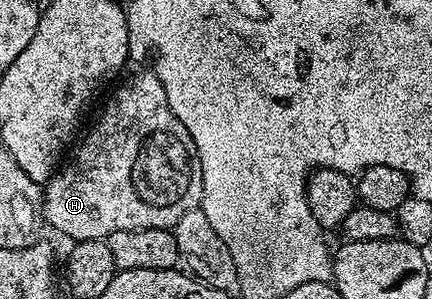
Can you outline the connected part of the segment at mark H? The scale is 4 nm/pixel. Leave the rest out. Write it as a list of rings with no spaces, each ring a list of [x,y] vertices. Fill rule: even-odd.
[[[154,73],[148,75],[136,75],[133,79],[128,79],[108,100],[104,103],[104,108],[100,111],[100,116],[96,119],[96,124],[88,131],[88,136],[75,144],[74,150],[71,152],[72,160],[68,164],[65,162],[63,166],[57,170],[56,174],[48,180],[42,191],[42,219],[49,223],[56,231],[61,231],[66,238],[71,241],[79,241],[82,239],[102,239],[107,240],[110,233],[118,233],[119,231],[133,231],[134,229],[158,229],[166,227],[175,228],[178,217],[182,217],[182,213],[190,213],[200,207],[200,198],[202,197],[202,161],[198,161],[198,149],[194,145],[194,141],[190,137],[190,133],[186,129],[186,125],[182,125],[182,121],[178,121],[178,117],[174,117],[174,113],[168,108],[166,101],[166,89],[162,89],[162,81],[158,81],[158,77]]]

